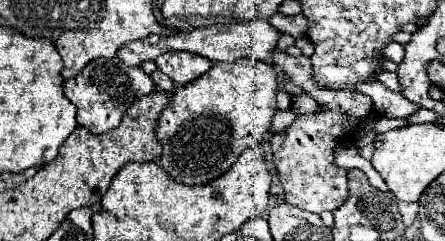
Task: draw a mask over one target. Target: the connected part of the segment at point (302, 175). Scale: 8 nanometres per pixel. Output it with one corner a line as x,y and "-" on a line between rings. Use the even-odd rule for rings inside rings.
273,50
271,62
277,64
295,86
301,86
309,92
321,106
315,116
299,116
285,132
275,134
271,138
273,160
279,172
281,186
285,190
285,200
291,206
297,206
305,212
321,214
323,210
337,210
347,198
347,170
337,168
333,164
333,150
341,144
341,140
351,140
359,132
359,124
365,114
373,112
373,102
369,96
351,90
331,90
319,88
313,82
311,62
307,56
291,56
285,50

